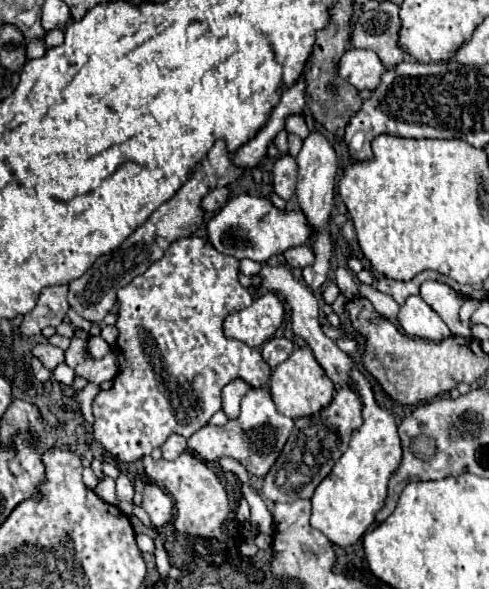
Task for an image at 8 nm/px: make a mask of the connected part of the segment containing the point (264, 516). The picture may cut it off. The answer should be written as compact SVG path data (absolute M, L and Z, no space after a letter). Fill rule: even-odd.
M248 484L242 486L242 496L244 496L244 498L248 500L248 504L250 504L250 512L252 512L250 522L258 524L258 526L260 526L260 532L272 534L272 532L274 532L274 520L272 520L272 514L270 514L270 510L268 510L266 502L262 500L262 496L260 496L258 492L252 492Z

